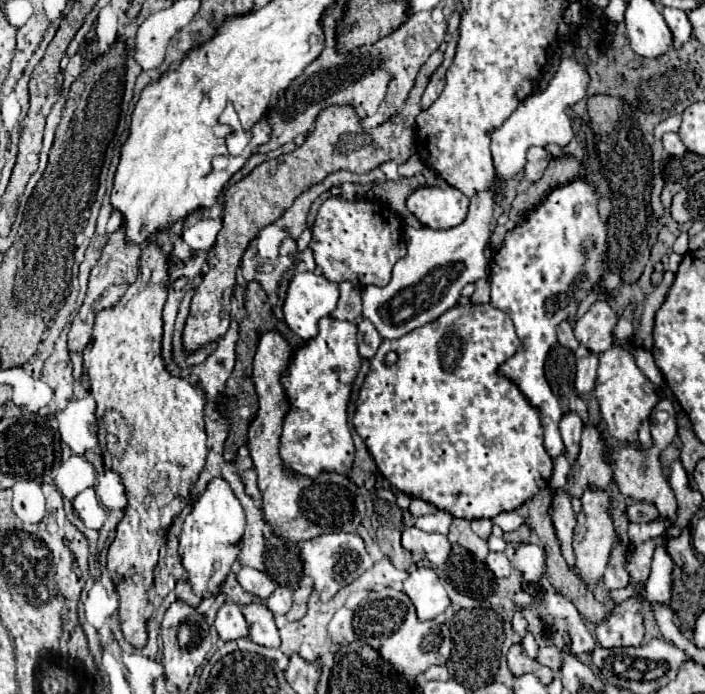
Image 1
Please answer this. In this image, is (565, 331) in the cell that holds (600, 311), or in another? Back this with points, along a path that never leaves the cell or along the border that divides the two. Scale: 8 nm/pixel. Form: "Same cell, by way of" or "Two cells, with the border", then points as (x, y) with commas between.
Two cells, with the border (574, 325), (574, 335), (575, 338), (579, 341), (580, 345)

